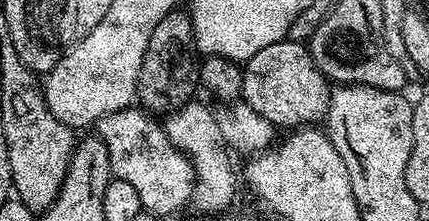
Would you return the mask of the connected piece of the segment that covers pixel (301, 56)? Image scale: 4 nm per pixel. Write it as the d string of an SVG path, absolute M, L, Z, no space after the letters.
M290 38L273 42L273 46L257 50L257 54L253 54L253 58L242 65L242 69L242 100L253 106L253 110L257 110L261 118L274 124L276 129L294 130L315 126L326 117L332 85L321 74L321 70L317 70L306 43Z

